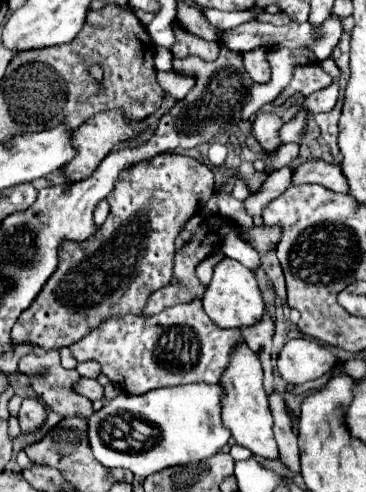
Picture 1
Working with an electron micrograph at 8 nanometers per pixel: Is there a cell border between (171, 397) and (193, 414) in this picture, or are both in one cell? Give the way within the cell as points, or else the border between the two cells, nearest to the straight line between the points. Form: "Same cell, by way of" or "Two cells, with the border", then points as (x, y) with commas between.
Same cell, by way of (182, 408)

